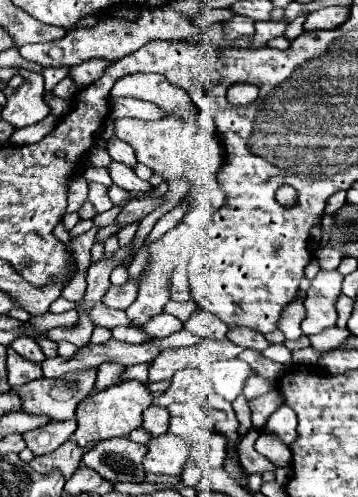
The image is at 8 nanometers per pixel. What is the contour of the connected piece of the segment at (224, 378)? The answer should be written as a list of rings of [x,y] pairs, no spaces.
[[[235,358],[235,360],[215,362],[211,380],[215,384],[215,392],[219,396],[223,396],[227,402],[233,402],[241,394],[243,384],[251,374],[253,374],[253,370],[249,368],[249,364]]]

